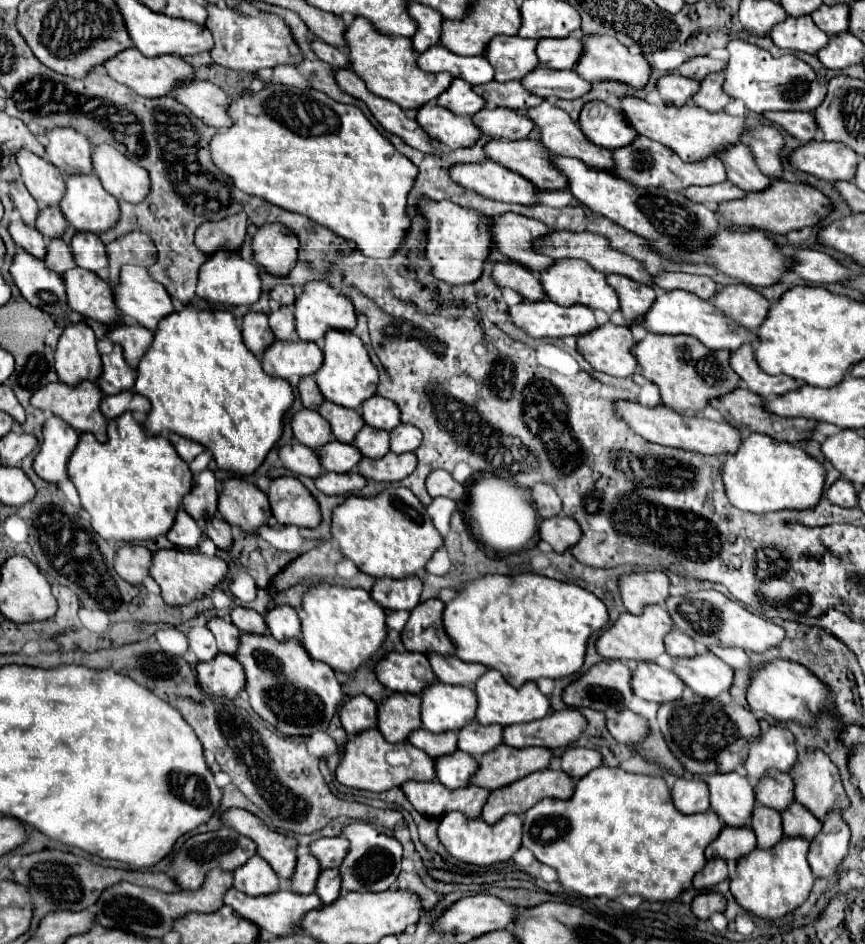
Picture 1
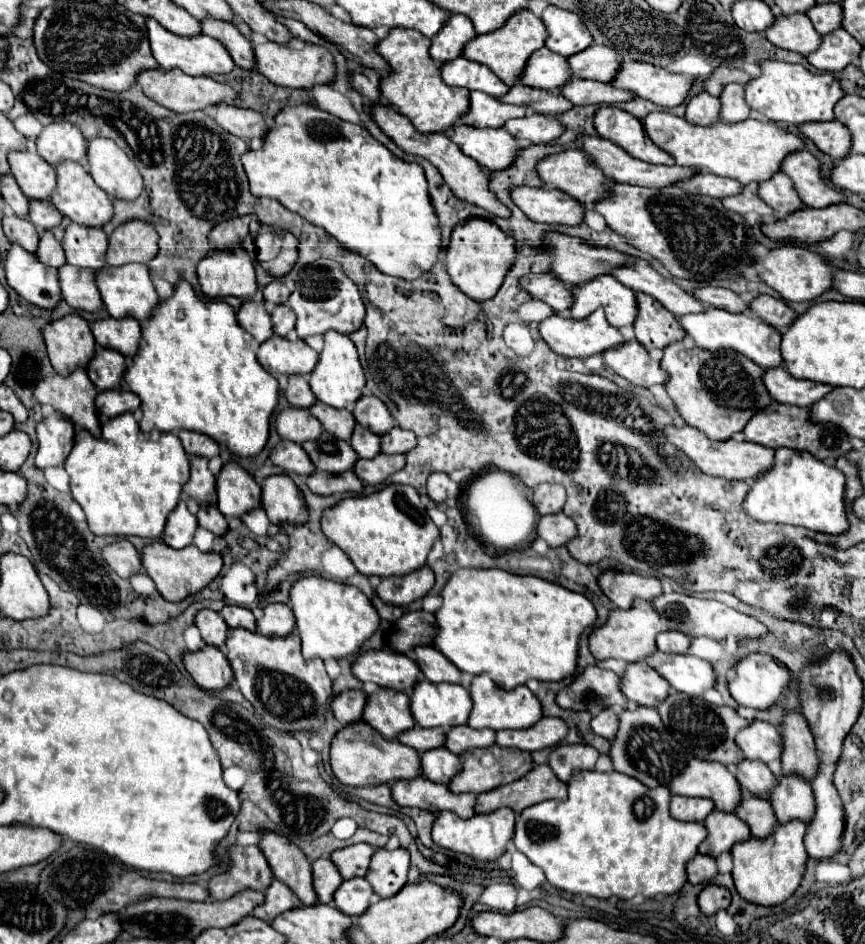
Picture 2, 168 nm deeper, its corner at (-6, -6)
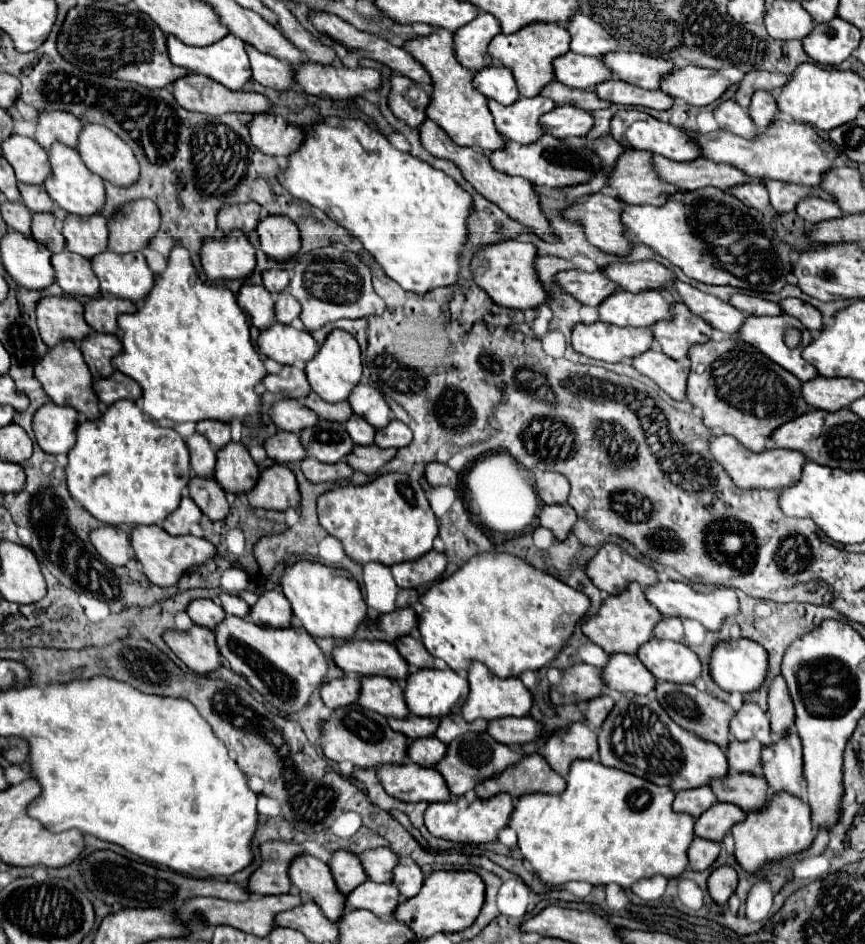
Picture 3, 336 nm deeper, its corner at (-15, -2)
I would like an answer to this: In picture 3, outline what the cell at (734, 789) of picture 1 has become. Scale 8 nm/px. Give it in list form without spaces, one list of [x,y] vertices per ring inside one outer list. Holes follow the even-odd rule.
[[[623,694],[601,724],[597,744],[599,762],[603,766],[619,768],[657,786],[669,786],[675,792],[705,786],[713,778],[723,778],[729,772],[725,752],[719,746],[679,728],[653,696],[627,698]]]

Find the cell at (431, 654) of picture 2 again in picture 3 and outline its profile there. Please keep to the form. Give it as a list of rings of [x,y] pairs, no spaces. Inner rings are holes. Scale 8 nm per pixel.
[[[401,636],[395,642],[395,648],[411,668],[433,668],[433,658],[425,652],[425,646],[415,636]]]

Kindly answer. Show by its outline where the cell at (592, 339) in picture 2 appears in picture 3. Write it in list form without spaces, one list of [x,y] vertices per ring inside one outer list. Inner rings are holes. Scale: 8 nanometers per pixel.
[[[605,322],[577,324],[571,342],[583,356],[617,364],[651,350],[653,332],[651,328],[619,328]]]

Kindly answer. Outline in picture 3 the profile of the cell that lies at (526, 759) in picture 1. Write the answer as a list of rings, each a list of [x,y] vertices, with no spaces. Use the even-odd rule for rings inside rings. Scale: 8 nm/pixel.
[[[481,732],[481,734],[465,734],[459,740],[453,740],[447,746],[445,758],[439,764],[435,764],[435,770],[445,778],[447,788],[449,788],[449,792],[453,796],[463,796],[465,792],[473,790],[477,782],[483,782],[483,780],[487,780],[491,776],[501,774],[507,766],[517,764],[519,760],[521,760],[521,754],[513,752],[505,744],[495,742],[489,734]]]

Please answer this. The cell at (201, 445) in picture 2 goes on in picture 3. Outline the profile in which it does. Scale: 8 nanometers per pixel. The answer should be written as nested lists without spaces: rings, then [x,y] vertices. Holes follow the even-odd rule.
[[[203,420],[197,424],[197,432],[203,434],[215,450],[223,448],[231,440],[229,424],[219,424],[219,420]]]

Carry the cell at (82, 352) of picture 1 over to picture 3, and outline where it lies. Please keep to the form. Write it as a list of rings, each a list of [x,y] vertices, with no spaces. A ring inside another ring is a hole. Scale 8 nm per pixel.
[[[47,296],[37,302],[37,326],[41,340],[53,348],[61,338],[79,342],[89,334],[83,304],[71,296]]]

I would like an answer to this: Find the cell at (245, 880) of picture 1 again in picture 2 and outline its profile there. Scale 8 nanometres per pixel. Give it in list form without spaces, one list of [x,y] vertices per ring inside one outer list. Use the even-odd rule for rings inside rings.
[[[274,878],[270,888],[266,888],[266,900],[258,908],[254,908],[252,914],[264,922],[270,922],[278,914],[282,914],[290,908],[296,908],[296,906],[300,906],[300,900],[294,898],[294,894],[290,892],[290,888],[286,884],[282,884],[280,880]]]

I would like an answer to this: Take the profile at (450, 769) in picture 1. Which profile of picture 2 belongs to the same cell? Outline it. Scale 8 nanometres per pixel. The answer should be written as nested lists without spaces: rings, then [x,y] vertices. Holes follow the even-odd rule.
[[[434,748],[422,754],[422,772],[428,780],[438,784],[450,784],[454,776],[462,770],[460,756],[454,756],[448,748]]]

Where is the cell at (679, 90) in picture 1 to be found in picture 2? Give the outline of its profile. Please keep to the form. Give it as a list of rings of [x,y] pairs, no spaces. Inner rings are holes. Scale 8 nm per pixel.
[[[700,92],[696,96],[692,96],[686,104],[686,120],[694,122],[694,124],[714,124],[718,122],[718,112],[720,112],[720,100],[710,96],[708,92]]]

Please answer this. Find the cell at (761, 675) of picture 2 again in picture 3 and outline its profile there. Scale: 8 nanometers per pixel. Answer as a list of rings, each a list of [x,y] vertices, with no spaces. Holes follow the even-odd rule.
[[[747,640],[719,642],[709,656],[709,676],[725,692],[757,690],[767,674],[767,652],[763,646]]]

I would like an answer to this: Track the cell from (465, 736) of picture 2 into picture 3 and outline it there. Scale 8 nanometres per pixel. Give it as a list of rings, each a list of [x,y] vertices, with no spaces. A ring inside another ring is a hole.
[[[451,714],[451,716],[443,716],[439,722],[439,728],[435,732],[435,736],[443,742],[449,744],[451,740],[467,734],[467,732],[485,732],[487,728],[487,720],[475,720],[475,722],[465,722],[461,718],[461,714]]]

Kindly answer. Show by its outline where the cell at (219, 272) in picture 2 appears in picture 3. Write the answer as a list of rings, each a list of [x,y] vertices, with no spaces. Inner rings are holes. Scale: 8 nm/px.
[[[243,232],[211,238],[201,246],[201,264],[209,280],[243,280],[255,270],[255,248]]]

